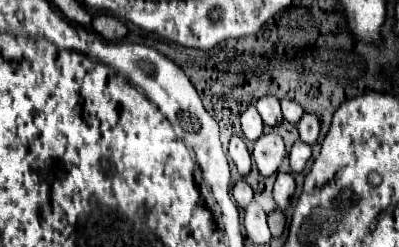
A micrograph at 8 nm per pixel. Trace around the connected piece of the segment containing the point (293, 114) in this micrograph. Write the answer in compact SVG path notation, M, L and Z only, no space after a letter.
M280 100L280 104L282 104L282 114L284 114L284 120L288 120L288 122L298 122L300 118L302 118L302 114L304 114L304 110L302 110L302 106L298 104L298 102L294 102L294 100Z

